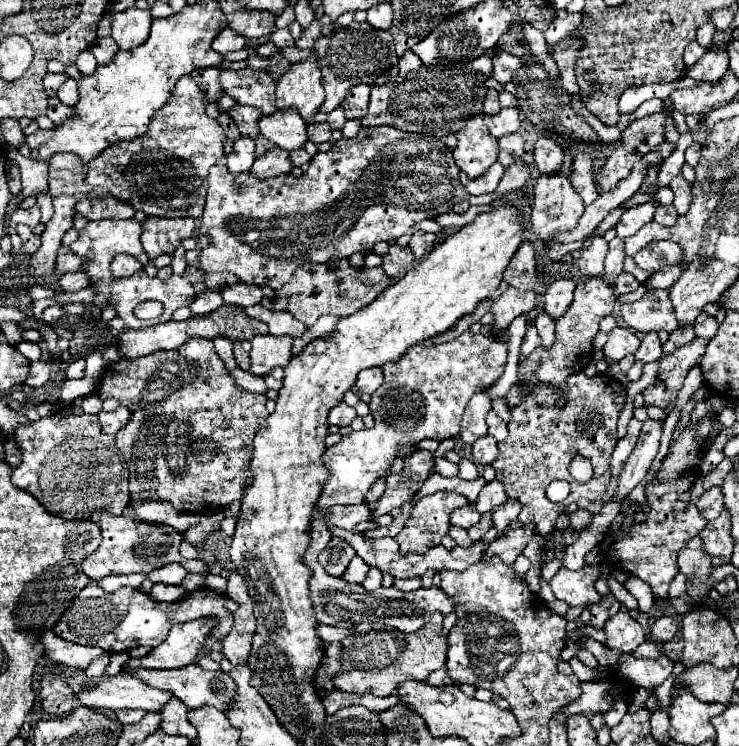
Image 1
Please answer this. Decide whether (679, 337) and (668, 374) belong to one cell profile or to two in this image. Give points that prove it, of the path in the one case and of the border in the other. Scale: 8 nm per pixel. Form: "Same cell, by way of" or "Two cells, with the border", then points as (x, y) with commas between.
Two cells, with the border (662, 357), (666, 357), (666, 355), (674, 353), (674, 351), (682, 347), (682, 345), (688, 345), (688, 343), (691, 343), (696, 338), (696, 336)

